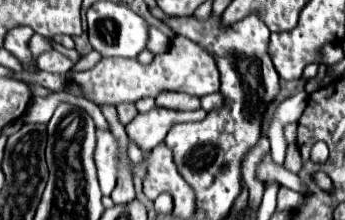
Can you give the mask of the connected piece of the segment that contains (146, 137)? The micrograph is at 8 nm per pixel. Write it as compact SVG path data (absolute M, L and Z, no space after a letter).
M151 109L149 113L137 115L127 127L129 139L141 149L141 151L151 151L155 145L159 145L169 129L177 123L187 123L187 121L203 121L207 113L203 109L197 111L171 111L171 109Z

